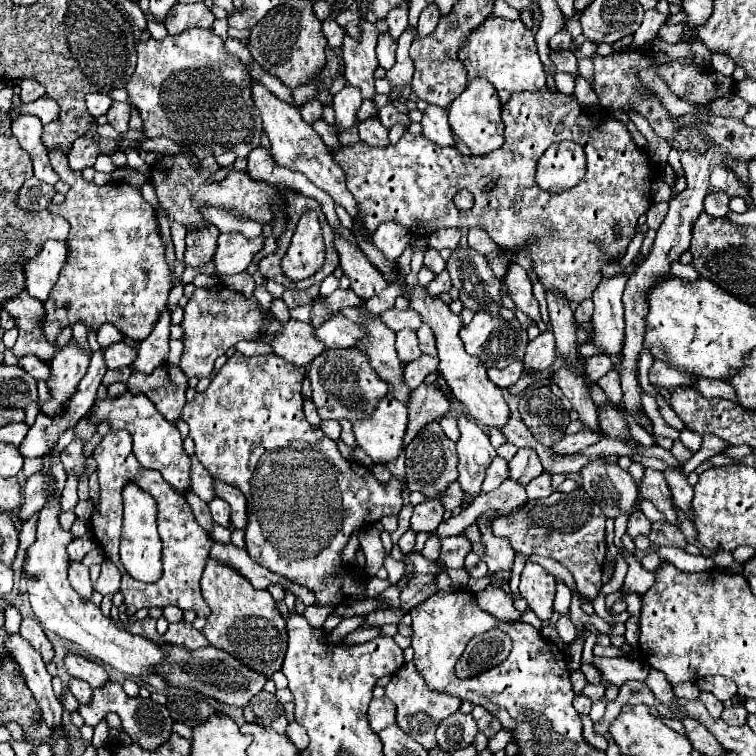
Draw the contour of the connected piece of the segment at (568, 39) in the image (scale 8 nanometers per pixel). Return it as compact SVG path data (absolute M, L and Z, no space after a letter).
M562 31L562 33L556 33L552 39L550 39L550 49L568 49L572 43L572 35Z

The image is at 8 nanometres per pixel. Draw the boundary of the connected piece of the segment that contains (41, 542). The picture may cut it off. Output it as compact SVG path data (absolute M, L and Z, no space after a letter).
M54 483L48 495L46 505L40 509L38 515L38 535L36 541L28 547L28 595L30 605L40 619L40 623L54 646L55 655L53 662L57 665L57 676L61 679L63 690L67 690L67 684L71 676L64 666L66 651L72 651L76 655L90 660L104 661L110 667L130 675L130 677L142 677L142 675L154 675L156 667L164 663L166 651L154 643L152 639L146 639L142 635L132 635L124 629L118 629L112 617L102 615L100 607L96 607L92 601L82 599L68 581L68 541L74 539L70 531L62 531L58 523L60 513L60 501L54 499Z

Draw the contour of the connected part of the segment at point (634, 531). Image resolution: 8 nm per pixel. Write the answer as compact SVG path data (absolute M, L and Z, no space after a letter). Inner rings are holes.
M636 513L636 517L628 519L628 535L630 537L642 535L642 533L648 535L648 529L650 529L650 521L642 513Z

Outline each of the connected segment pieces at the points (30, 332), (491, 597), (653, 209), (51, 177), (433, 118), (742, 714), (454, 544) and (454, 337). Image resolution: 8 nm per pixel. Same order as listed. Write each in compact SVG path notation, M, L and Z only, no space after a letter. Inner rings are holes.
M24 291L18 299L6 301L2 307L16 319L16 327L20 331L16 345L10 349L14 357L20 359L22 355L36 355L40 361L52 361L56 347L46 339L40 327L44 323L44 305Z
M488 585L484 591L476 593L476 599L478 599L478 605L484 611L492 613L496 619L500 619L500 607L514 607L512 605L512 597L506 591L496 589L492 585Z
M666 202L652 204L647 212L647 225L650 229L658 230L666 213L669 204Z
M20 115L12 121L12 133L20 141L20 147L32 155L36 178L50 185L55 185L60 177L55 171L50 171L48 151L42 143L42 123L34 115Z
M428 105L420 123L422 123L422 135L426 139L430 139L438 145L454 145L446 109L440 109L436 105Z
M742 705L726 707L721 714L721 719L728 725L743 725L747 721L747 715L748 712Z
M454 535L454 537L444 537L442 539L442 551L440 559L446 567L450 569L462 569L466 553L472 549L472 543L464 535Z
M406 287L404 293L410 295L410 307L416 309L422 315L422 321L426 325L430 325L430 329L436 335L436 347L438 347L438 359L440 359L438 371L444 373L444 379L448 381L448 387L452 389L456 399L468 409L468 415L472 419L476 419L478 423L482 423L486 427L500 429L510 417L508 405L506 405L506 401L502 397L502 391L496 385L492 385L492 381L488 379L484 363L478 357L472 357L472 355L466 353L464 343L462 343L462 339L458 335L458 331L464 327L462 319L456 313L452 313L448 309L448 305L442 303L438 297L430 297L424 291L424 287L416 287L412 291L408 291L408 287Z

